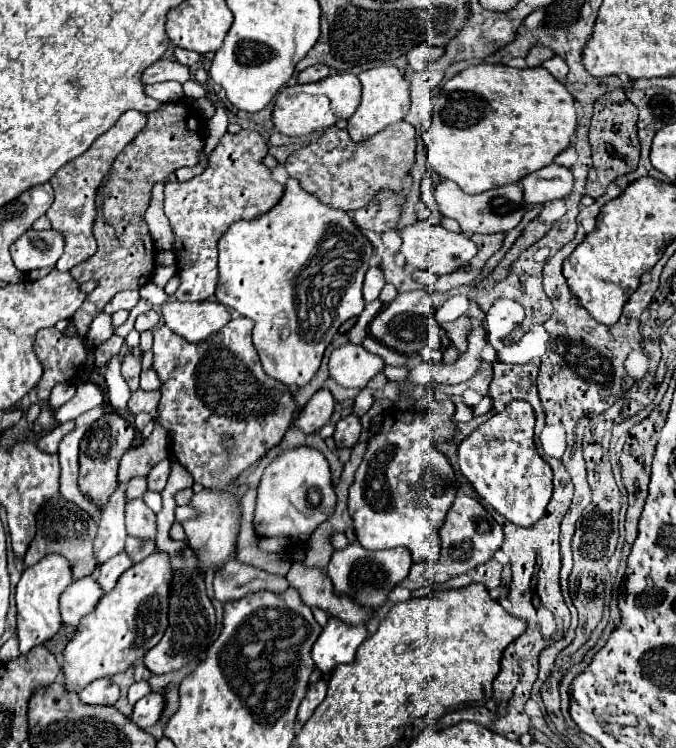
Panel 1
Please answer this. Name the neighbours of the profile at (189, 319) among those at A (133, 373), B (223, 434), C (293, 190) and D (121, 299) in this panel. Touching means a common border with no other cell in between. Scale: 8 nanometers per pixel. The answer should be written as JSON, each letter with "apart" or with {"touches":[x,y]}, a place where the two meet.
{"A":"apart","B":{"touches":[198,341]},"C":{"touches":[223,304]},"D":"apart"}

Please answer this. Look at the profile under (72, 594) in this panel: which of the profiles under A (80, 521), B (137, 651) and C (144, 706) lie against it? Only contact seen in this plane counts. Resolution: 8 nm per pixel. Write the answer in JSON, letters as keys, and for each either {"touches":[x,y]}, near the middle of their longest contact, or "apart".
{"A":{"touches":[84,577]},"B":{"touches":[91,610]},"C":"apart"}

